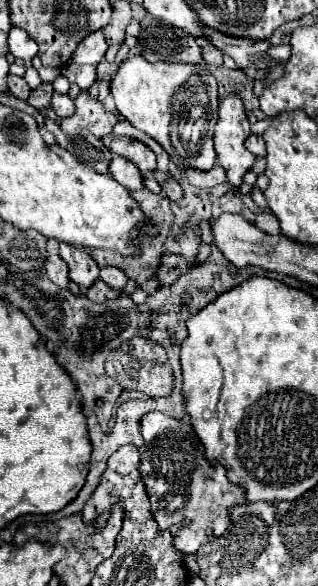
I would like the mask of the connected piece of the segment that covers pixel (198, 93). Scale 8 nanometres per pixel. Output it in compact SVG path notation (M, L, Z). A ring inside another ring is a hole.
M132 55L120 63L112 77L110 93L118 111L140 131L156 139L170 155L176 149L186 167L210 169L216 163L212 145L214 123L218 119L216 79L202 65L150 63L142 55Z

